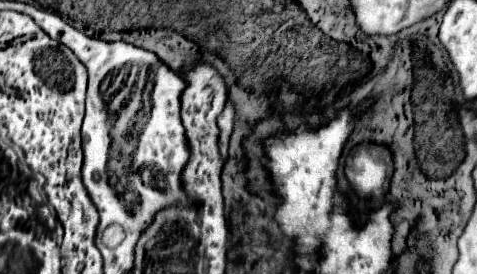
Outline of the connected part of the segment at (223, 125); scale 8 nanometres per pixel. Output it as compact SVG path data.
M227 97L223 113L217 117L217 121L219 121L219 153L223 157L223 163L229 159L227 145L229 145L231 133L233 133L233 119L235 119L235 105L231 105L231 97Z

